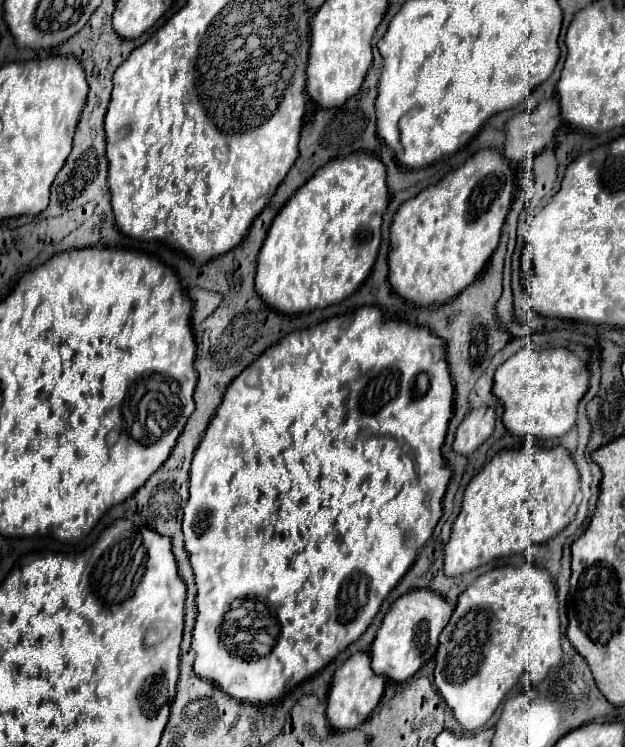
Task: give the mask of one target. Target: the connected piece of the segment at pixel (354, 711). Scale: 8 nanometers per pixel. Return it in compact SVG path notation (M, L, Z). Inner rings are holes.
M367 653L351 655L333 675L333 683L327 697L327 719L337 731L349 731L359 727L375 709L375 701L381 701L385 689L385 677L373 673L371 657Z

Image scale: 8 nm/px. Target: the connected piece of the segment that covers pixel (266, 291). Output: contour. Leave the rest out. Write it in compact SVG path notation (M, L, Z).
M353 153L333 159L319 169L273 219L267 239L259 253L255 289L269 307L285 315L305 313L341 303L353 295L369 277L381 243L381 215L389 203L385 165L369 153Z

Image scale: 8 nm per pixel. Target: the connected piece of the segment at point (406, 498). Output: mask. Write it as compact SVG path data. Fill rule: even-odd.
M373 305L361 307L349 315L333 317L315 327L289 333L279 343L263 351L237 379L233 379L195 451L189 477L189 501L183 517L185 549L189 553L197 585L193 649L197 653L195 673L199 677L211 679L237 701L269 707L281 701L293 685L321 671L337 653L365 633L383 599L409 571L419 549L431 537L437 521L441 519L441 501L451 479L451 471L441 455L441 445L445 441L451 413L453 383L445 355L445 341L429 333L425 327L411 327L405 321L385 319L383 311L377 311ZM423 373L429 379L427 387L421 383Z

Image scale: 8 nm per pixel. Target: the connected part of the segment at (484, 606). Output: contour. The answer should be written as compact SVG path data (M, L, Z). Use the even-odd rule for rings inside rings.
M529 563L519 569L495 569L461 593L451 621L441 631L435 653L435 685L461 727L475 731L489 721L525 669L531 669L533 681L545 679L549 669L561 661L559 641L557 593L547 569Z

